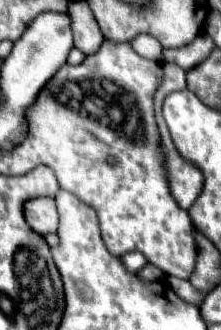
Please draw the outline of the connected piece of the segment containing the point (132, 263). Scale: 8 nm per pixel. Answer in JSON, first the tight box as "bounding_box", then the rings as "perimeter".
{"bounding_box":[121,252,147,272],"perimeter":[[[127,252],[121,256],[125,260],[125,266],[131,270],[131,272],[139,272],[147,266],[147,258],[141,254],[141,252]]]}

